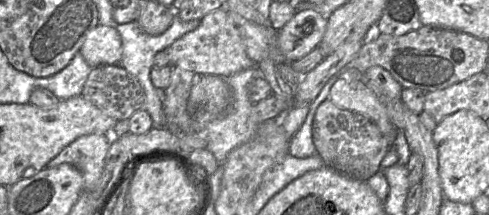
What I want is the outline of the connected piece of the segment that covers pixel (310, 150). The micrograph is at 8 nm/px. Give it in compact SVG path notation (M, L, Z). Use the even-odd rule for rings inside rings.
M339 75L333 76L325 84L317 98L309 105L307 117L300 129L290 138L289 154L297 158L307 158L317 154L317 149L313 142L312 124L318 106L329 98L329 93L334 83L339 79Z

